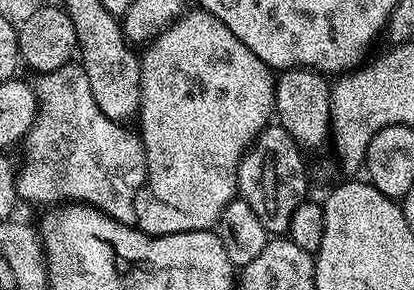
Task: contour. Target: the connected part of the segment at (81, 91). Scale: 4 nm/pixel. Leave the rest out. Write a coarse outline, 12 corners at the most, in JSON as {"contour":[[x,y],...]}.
{"contour":[[73,62],[35,77],[16,195],[135,225],[144,142]]}

